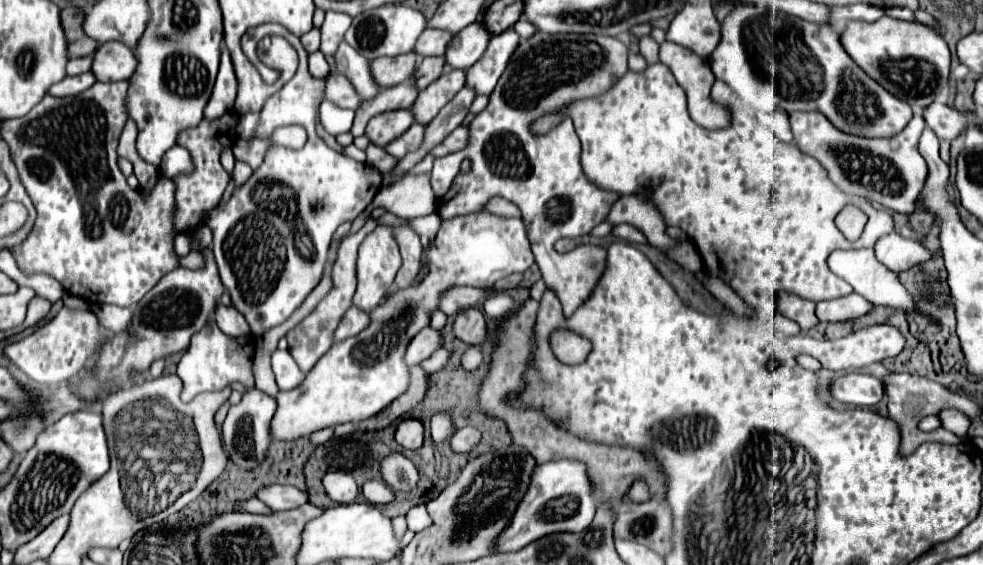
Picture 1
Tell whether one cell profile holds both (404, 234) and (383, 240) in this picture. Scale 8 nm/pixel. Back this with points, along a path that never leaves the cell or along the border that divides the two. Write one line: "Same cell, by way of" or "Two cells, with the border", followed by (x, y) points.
Two cells, with the border (392, 228), (393, 237), (395, 238), (397, 245), (399, 246), (400, 254), (402, 257), (402, 265), (401, 268), (398, 270), (394, 282), (394, 289)

